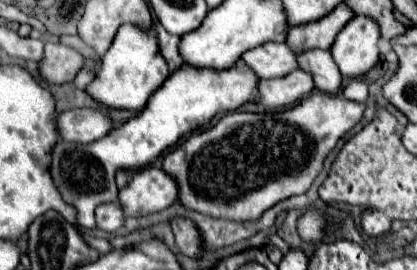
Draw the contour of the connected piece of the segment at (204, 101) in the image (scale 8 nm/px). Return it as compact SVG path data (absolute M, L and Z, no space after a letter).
M239 60L229 70L195 70L181 66L155 92L145 110L121 126L111 128L99 142L77 144L59 140L51 150L51 178L63 200L77 210L77 224L95 226L95 206L117 200L115 174L119 170L141 170L155 162L161 152L173 146L183 134L205 126L215 114L237 110L241 104L257 98L257 76Z

